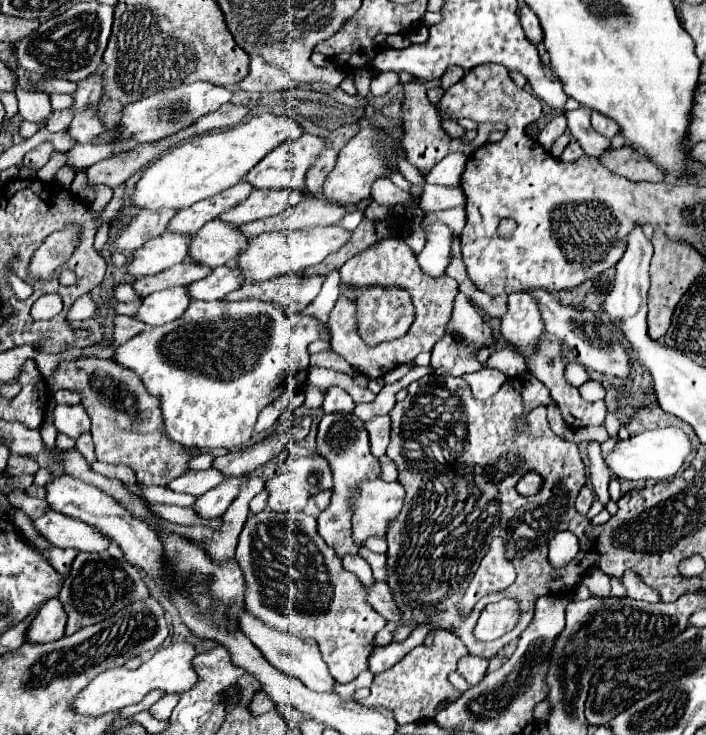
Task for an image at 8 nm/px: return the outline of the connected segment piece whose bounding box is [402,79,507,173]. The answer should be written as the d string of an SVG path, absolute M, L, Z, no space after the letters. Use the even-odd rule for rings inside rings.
M412 79L408 83L404 83L404 103L402 103L402 129L404 129L404 149L406 149L406 157L412 165L416 165L420 171L430 171L432 169L432 161L440 161L450 153L464 153L464 155L472 155L480 145L486 143L486 137L490 131L507 131L504 123L482 123L478 125L478 135L476 139L472 139L470 143L464 143L462 139L452 139L450 135L446 135L446 131L440 127L440 113L434 105L430 105L428 97L426 97L426 87L418 81Z

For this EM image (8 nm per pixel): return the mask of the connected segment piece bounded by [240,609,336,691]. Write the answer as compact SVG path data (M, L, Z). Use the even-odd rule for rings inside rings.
M244 609L244 613L240 615L240 627L244 631L244 635L262 651L262 655L268 659L270 665L298 677L306 687L310 687L312 691L332 691L334 689L334 679L330 677L328 673L328 667L324 665L322 661L322 655L318 651L316 645L308 643L308 641L302 641L294 635L288 635L288 633L282 633L282 631L276 631L268 625L264 625L260 619L256 619L248 609Z

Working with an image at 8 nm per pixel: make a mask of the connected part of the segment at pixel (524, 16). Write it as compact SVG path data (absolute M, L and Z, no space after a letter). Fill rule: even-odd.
M524 5L520 9L520 23L522 23L524 33L528 35L528 41L532 41L534 45L538 45L538 43L544 41L544 33L542 33L540 21L538 21L538 17L534 15L534 11L528 5Z

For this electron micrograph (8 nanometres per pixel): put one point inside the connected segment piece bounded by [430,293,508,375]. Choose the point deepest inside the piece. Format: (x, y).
(455, 354)

